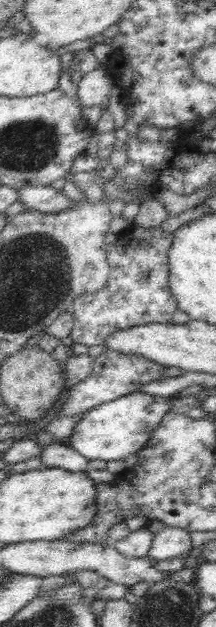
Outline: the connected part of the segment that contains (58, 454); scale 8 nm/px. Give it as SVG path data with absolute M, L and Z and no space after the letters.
M59 441L49 444L40 453L43 467L59 467L68 471L86 471L89 460L77 450Z

